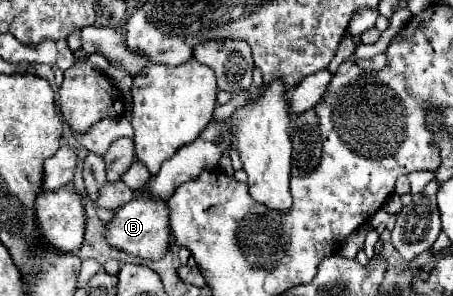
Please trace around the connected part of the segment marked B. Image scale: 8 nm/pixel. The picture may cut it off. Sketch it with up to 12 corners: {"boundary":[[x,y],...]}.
{"boundary":[[135,197],[105,237],[125,253],[161,259],[173,245],[167,203]]}

